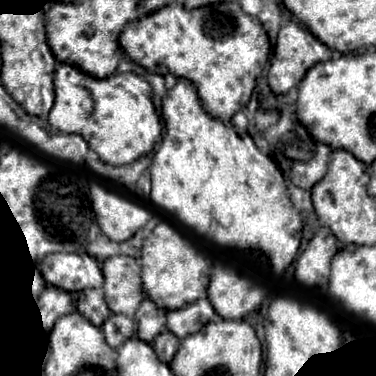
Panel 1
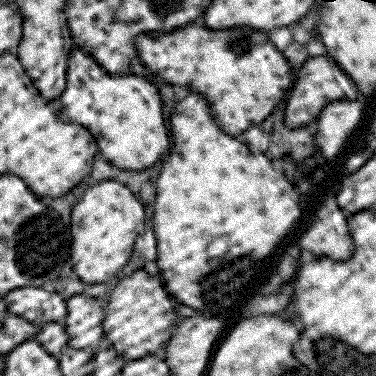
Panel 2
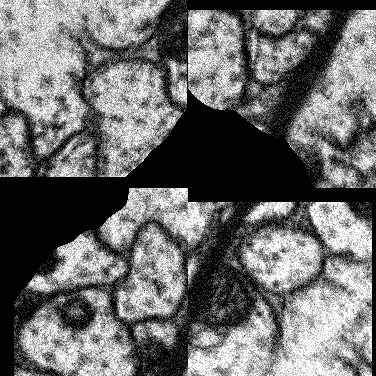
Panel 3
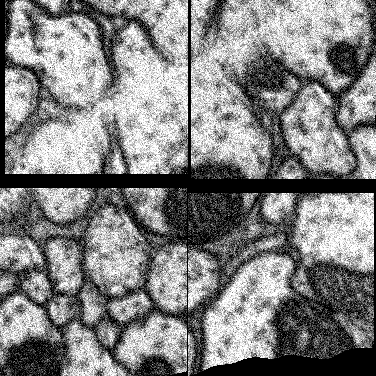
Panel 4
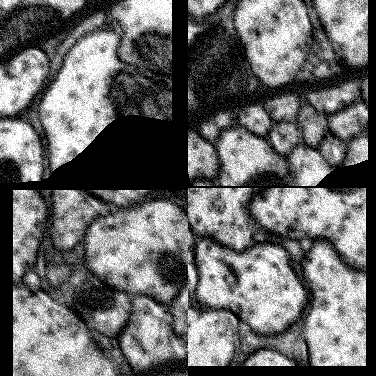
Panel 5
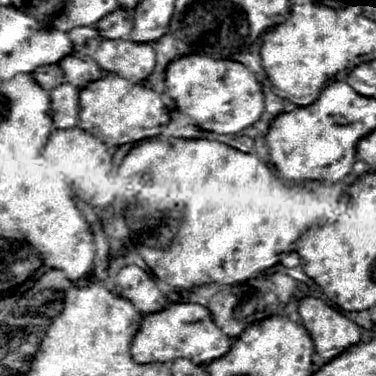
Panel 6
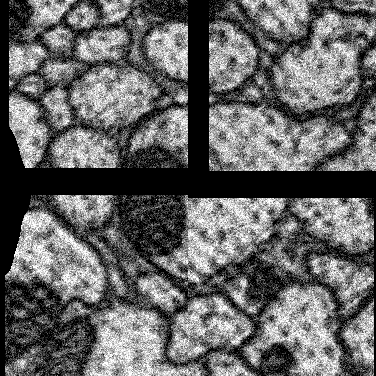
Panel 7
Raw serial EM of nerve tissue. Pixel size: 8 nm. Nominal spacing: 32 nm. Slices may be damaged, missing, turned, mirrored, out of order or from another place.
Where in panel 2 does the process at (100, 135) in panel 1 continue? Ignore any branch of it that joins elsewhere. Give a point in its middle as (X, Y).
(124, 115)

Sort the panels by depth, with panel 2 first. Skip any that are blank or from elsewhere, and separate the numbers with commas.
2, 3, 7, 4, 6, 5, 1

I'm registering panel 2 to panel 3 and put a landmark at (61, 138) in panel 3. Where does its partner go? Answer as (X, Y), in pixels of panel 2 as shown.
(72, 78)

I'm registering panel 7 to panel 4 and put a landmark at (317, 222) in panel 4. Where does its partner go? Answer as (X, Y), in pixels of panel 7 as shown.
(135, 329)

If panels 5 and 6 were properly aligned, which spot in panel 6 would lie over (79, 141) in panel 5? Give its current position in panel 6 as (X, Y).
(3, 191)

